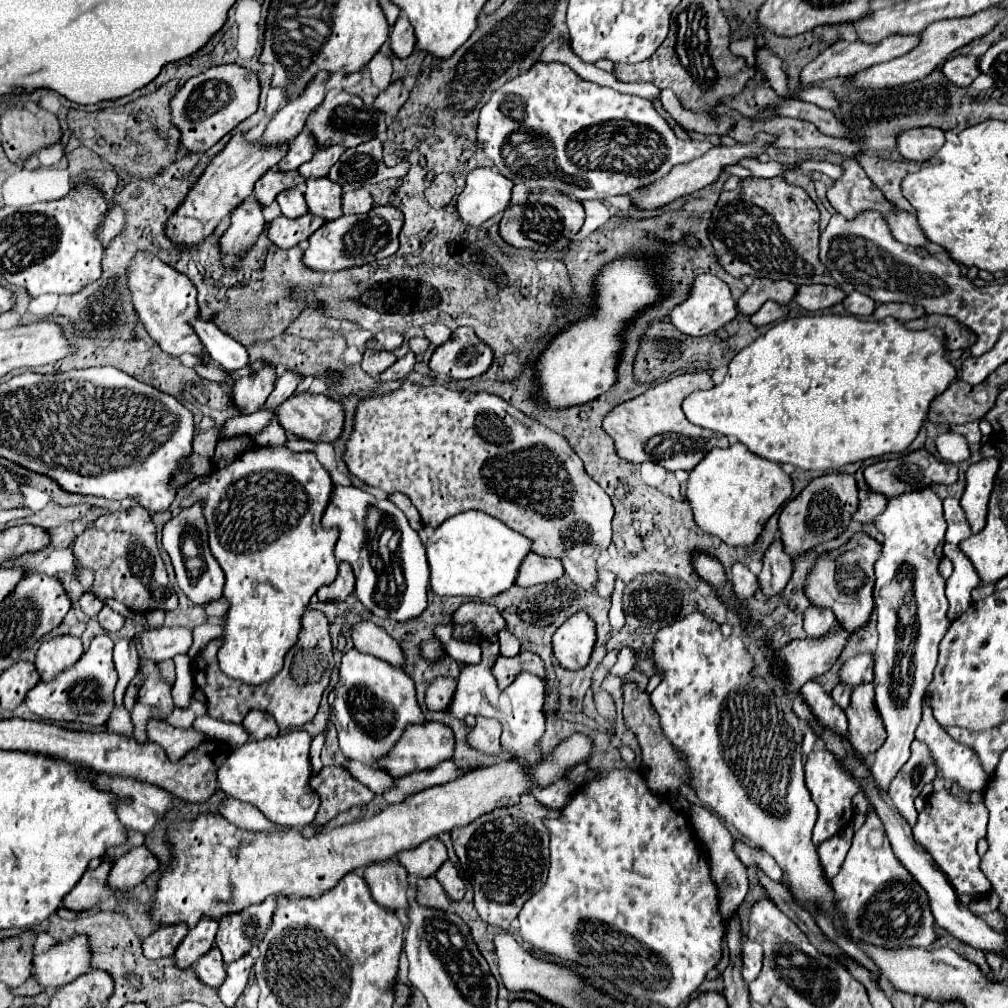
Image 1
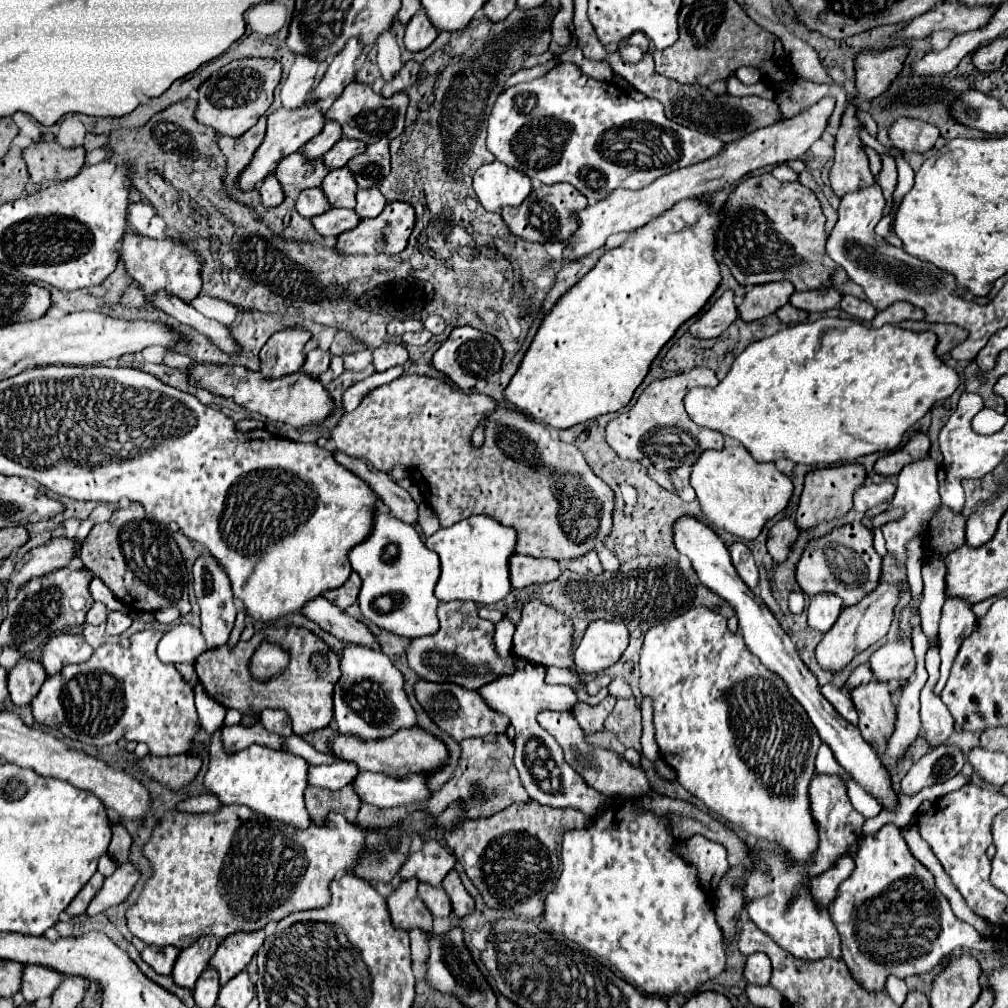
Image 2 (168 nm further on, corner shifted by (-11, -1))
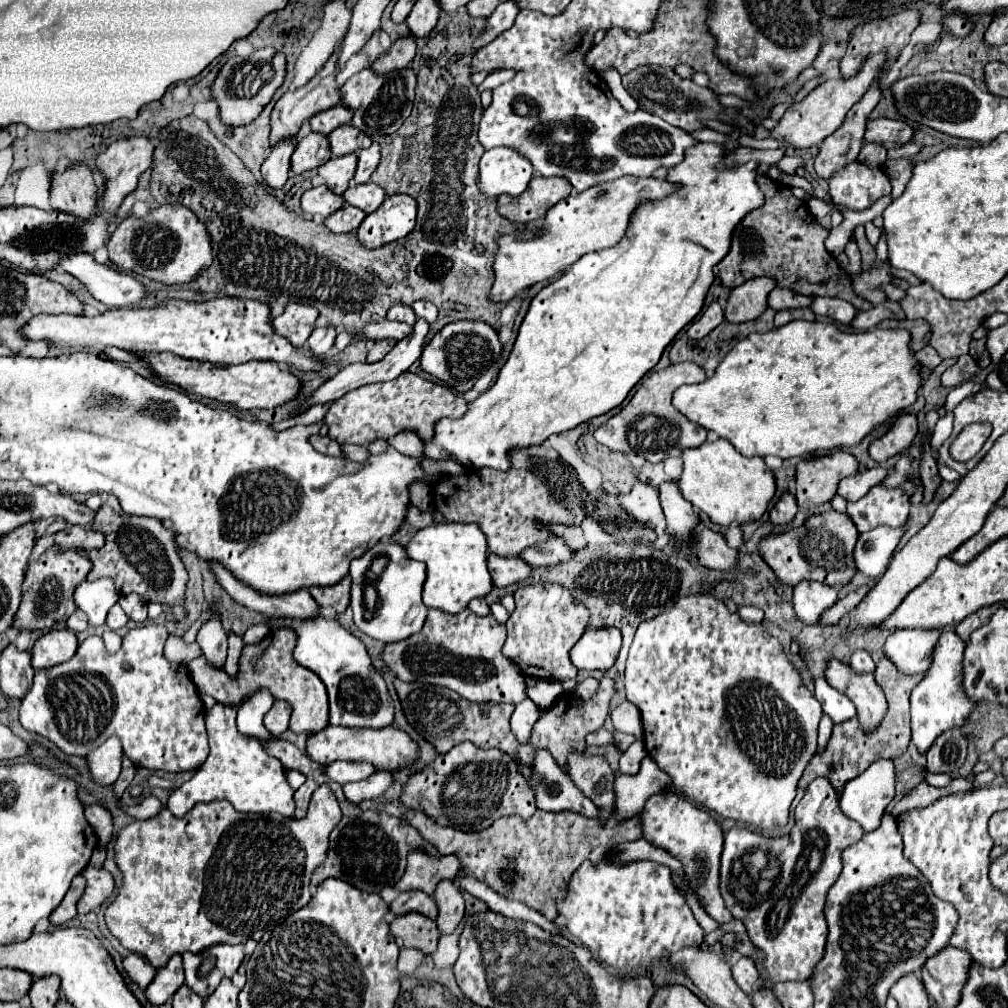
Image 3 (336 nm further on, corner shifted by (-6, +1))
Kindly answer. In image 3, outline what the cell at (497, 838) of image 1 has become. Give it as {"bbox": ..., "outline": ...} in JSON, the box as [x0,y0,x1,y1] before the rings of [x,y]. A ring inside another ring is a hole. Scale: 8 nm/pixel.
{"bbox":[403,809,643,921],"outline":[[[537,809],[531,819],[521,819],[519,815],[501,817],[489,829],[479,833],[463,833],[451,827],[441,827],[421,811],[407,811],[403,819],[413,825],[425,841],[431,841],[441,855],[457,855],[463,863],[463,869],[459,871],[461,875],[473,875],[499,895],[527,903],[549,921],[559,915],[555,903],[559,901],[559,895],[563,895],[567,879],[571,879],[583,861],[591,861],[595,865],[603,861],[615,845],[643,837],[639,817],[617,825],[613,813],[607,825],[601,827],[597,819],[577,813],[547,813]]]}

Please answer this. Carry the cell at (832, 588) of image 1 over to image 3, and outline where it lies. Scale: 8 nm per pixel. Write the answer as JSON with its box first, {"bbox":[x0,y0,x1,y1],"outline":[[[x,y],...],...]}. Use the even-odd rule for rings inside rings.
{"bbox":[759,509,859,585],"outline":[[[831,509],[819,515],[811,515],[803,525],[785,533],[771,533],[763,537],[759,543],[759,553],[779,577],[779,581],[787,585],[797,585],[803,579],[819,581],[823,585],[845,585],[855,575],[853,547],[857,535],[859,533],[849,515]]]}

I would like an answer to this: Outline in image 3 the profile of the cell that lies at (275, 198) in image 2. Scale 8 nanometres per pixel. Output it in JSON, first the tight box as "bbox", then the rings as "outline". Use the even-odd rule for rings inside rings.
{"bbox":[261,143,297,189],"outline":[[[279,143],[279,147],[273,147],[267,159],[261,165],[261,173],[265,183],[271,189],[281,189],[289,177],[289,167],[291,167],[291,155],[297,147],[295,143]]]}

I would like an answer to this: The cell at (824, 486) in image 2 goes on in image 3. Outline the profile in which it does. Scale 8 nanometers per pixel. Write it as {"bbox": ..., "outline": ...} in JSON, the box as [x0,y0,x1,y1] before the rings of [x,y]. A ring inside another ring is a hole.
{"bbox":[795,451,857,507],"outline":[[[833,451],[823,457],[799,461],[795,475],[799,507],[815,507],[831,501],[837,493],[839,479],[855,475],[857,469],[857,459],[847,451]]]}

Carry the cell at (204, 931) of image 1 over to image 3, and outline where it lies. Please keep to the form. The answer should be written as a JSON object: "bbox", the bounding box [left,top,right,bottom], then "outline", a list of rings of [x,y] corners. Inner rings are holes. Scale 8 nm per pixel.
{"bbox":[145,955,185,1005],"outline":[[[175,955],[163,969],[157,971],[153,983],[147,985],[145,997],[151,1005],[163,1005],[175,995],[175,991],[183,985],[183,981],[185,981],[183,961],[181,961],[181,955]]]}

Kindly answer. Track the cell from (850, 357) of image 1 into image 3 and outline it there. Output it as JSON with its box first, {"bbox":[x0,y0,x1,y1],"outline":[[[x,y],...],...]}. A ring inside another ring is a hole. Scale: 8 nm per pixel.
{"bbox":[673,321,921,459],"outline":[[[791,321],[779,329],[767,331],[767,333],[751,333],[745,339],[737,341],[733,345],[733,349],[725,355],[725,359],[717,365],[715,373],[711,379],[705,379],[703,383],[697,385],[681,385],[675,393],[673,393],[673,405],[693,423],[715,431],[719,437],[727,439],[739,453],[743,453],[745,457],[765,457],[765,455],[777,455],[781,459],[789,459],[789,457],[799,457],[805,453],[813,453],[813,451],[829,451],[835,447],[853,447],[857,445],[867,433],[871,433],[879,423],[887,421],[889,417],[897,415],[899,411],[903,411],[907,405],[911,405],[917,399],[917,391],[921,387],[921,373],[919,369],[915,369],[915,365],[919,363],[911,349],[909,349],[909,331],[905,329],[869,329],[869,331],[861,331],[861,333],[843,333],[837,329],[837,325],[833,323],[819,323],[819,321]]]}

